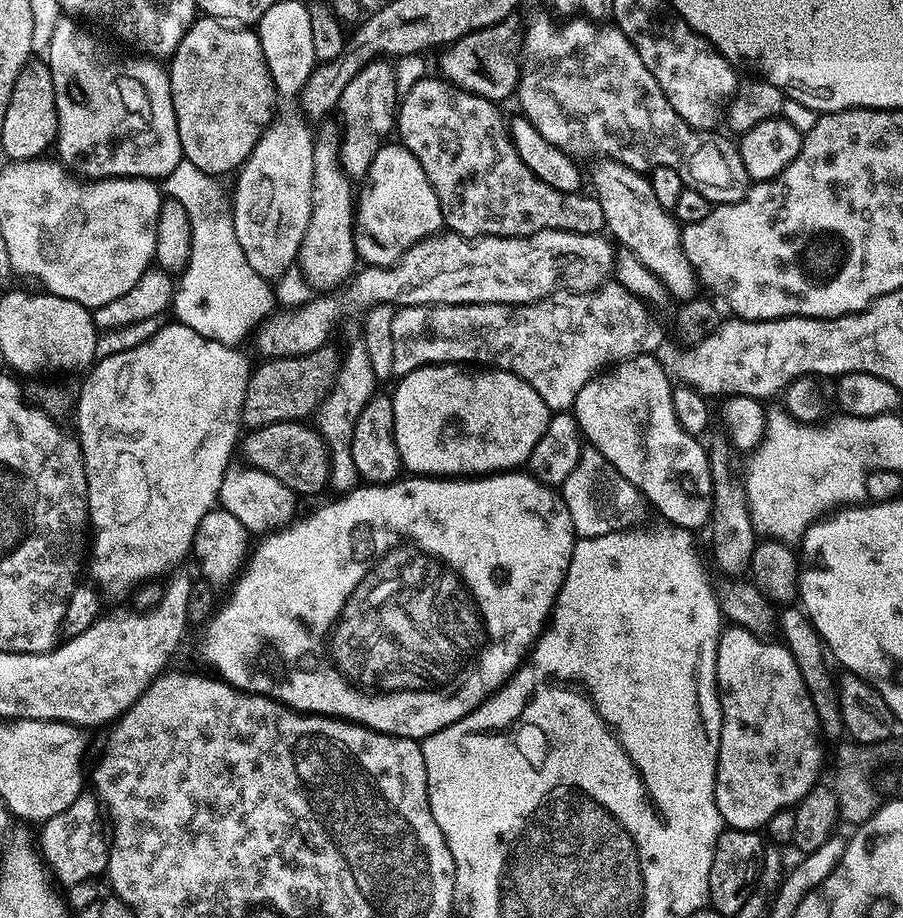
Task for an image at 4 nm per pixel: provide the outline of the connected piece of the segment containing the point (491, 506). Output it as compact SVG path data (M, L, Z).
M509 470L495 474L485 474L479 478L433 478L431 476L418 476L415 474L405 478L397 478L391 484L370 484L357 486L351 492L343 493L340 500L332 500L329 504L321 506L317 512L312 512L309 516L297 519L279 530L272 530L263 537L265 539L260 545L251 549L242 571L236 576L231 585L232 593L224 600L224 605L217 607L215 611L207 617L203 625L204 637L200 640L200 652L204 655L204 660L210 667L216 668L215 675L224 683L231 686L238 686L239 691L244 694L255 694L267 696L268 699L276 701L286 709L299 714L311 714L314 716L332 716L337 720L349 720L354 724L361 724L365 728L373 728L375 732L385 732L391 736L405 736L411 740L423 740L431 738L436 732L441 732L446 726L456 724L463 720L466 714L470 714L485 698L497 692L509 677L513 676L522 661L531 653L532 646L545 631L548 618L557 607L556 595L562 586L562 582L568 579L568 567L572 557L572 547L576 545L577 535L574 526L571 524L570 511L561 493L555 487L544 484L537 480L535 476L524 470Z

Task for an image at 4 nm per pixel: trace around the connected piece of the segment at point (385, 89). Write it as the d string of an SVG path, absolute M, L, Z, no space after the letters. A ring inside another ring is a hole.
M391 63L367 64L350 78L338 105L338 124L348 124L348 137L340 140L338 145L340 165L349 179L360 180L367 175L378 149L391 137L388 135L393 135L397 111L396 69Z

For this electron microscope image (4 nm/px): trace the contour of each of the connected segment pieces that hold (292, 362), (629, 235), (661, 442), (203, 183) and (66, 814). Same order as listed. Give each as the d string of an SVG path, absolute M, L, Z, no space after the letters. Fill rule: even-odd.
M331 343L305 356L277 356L256 364L246 386L240 419L245 429L270 426L287 420L307 421L332 392L342 361Z
M613 163L596 172L594 195L602 206L602 214L611 239L620 248L629 248L664 283L669 297L683 302L697 295L696 272L690 266L680 245L681 225L669 209L663 208L652 189L652 181L645 173Z
M638 355L621 360L617 365L594 377L578 392L572 413L579 423L581 435L598 450L628 482L641 491L646 502L667 519L669 525L691 532L704 529L712 518L712 479L705 445L687 434L678 424L674 413L673 383L655 355Z
M185 159L180 160L178 166L174 166L174 170L170 170L168 176L163 177L163 191L186 208L192 231L188 262L179 273L180 284L178 280L170 308L171 311L176 311L175 319L179 323L190 326L192 332L202 334L208 340L236 346L252 327L255 329L273 311L274 288L269 281L254 274L250 262L246 262L246 254L242 254L242 246L238 246L238 234L234 234L232 201L229 193L227 191L224 193L224 188L220 184L223 183L217 177L198 170L194 162Z
M81 794L62 814L43 821L38 852L50 872L52 867L53 874L64 884L80 884L107 869L108 846L105 837L96 836L96 808L98 812L98 802L93 795Z

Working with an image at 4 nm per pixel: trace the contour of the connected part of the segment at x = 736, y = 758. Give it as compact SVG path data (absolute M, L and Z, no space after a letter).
M725 627L720 633L716 659L716 690L720 694L722 726L714 798L725 825L747 832L763 829L778 810L799 804L821 779L820 763L824 760L818 714L802 674L785 645L768 639L772 638L761 638L745 628Z

